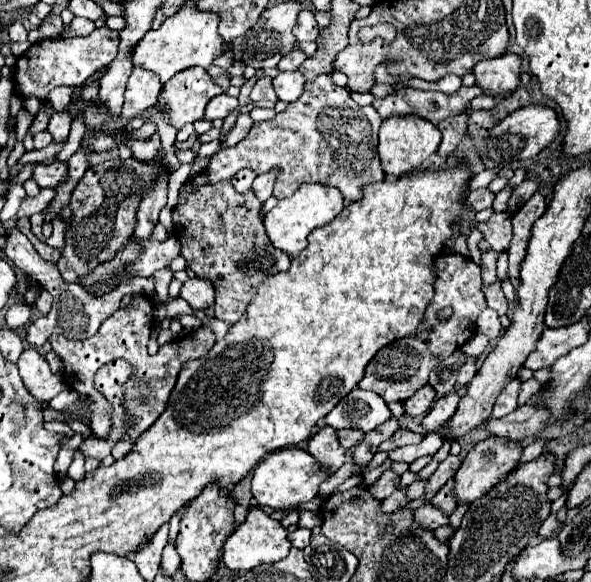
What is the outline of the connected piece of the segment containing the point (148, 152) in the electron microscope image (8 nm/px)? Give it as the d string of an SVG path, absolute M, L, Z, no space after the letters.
M157 133L152 135L149 141L133 141L133 139L127 139L125 143L131 147L133 157L143 159L143 161L155 161L155 155L157 155L157 151L161 147Z

